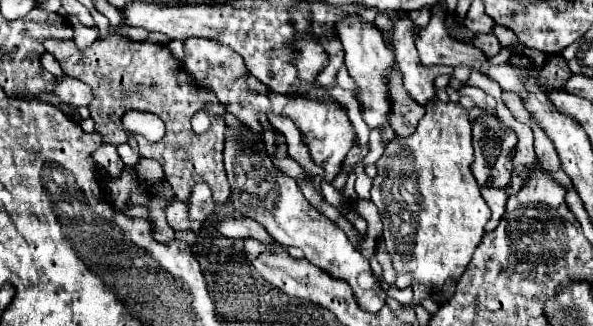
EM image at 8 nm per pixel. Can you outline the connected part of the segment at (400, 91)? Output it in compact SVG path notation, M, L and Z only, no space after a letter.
M391 69L389 79L387 79L387 91L389 91L389 101L391 101L391 111L387 115L387 121L399 137L407 137L409 133L413 133L425 109L423 105L413 101L413 97L407 93L399 69Z

